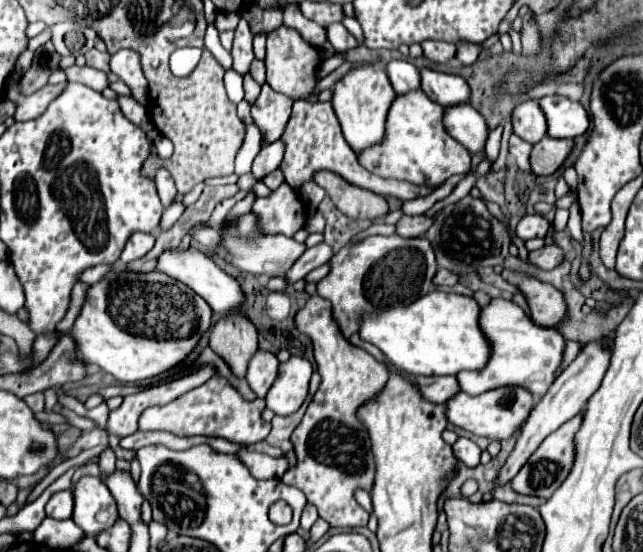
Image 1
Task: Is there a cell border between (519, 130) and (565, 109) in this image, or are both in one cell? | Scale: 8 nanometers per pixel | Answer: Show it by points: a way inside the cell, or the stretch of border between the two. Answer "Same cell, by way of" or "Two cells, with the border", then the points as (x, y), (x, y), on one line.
Two cells, with the border (539, 101), (540, 108), (546, 115), (547, 135)

